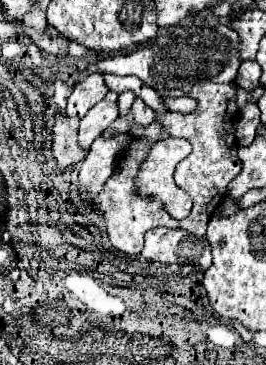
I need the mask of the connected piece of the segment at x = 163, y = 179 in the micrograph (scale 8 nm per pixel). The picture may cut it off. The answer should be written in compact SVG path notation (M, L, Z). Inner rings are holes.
M166 138L162 142L156 142L152 146L152 150L148 152L148 158L142 162L142 168L136 176L136 190L142 194L142 196L158 196L166 210L174 216L174 218L186 218L190 214L190 208L192 208L192 200L190 196L180 190L176 184L174 184L174 170L176 170L176 164L180 160L184 160L188 154L192 152L192 144L186 140L186 138Z

